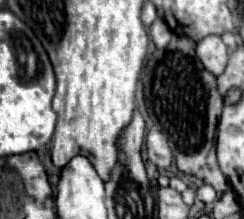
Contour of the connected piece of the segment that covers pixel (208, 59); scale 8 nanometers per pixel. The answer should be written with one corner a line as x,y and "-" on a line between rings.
218,35
204,37
196,47
196,55
212,75
220,75
228,63
228,47

